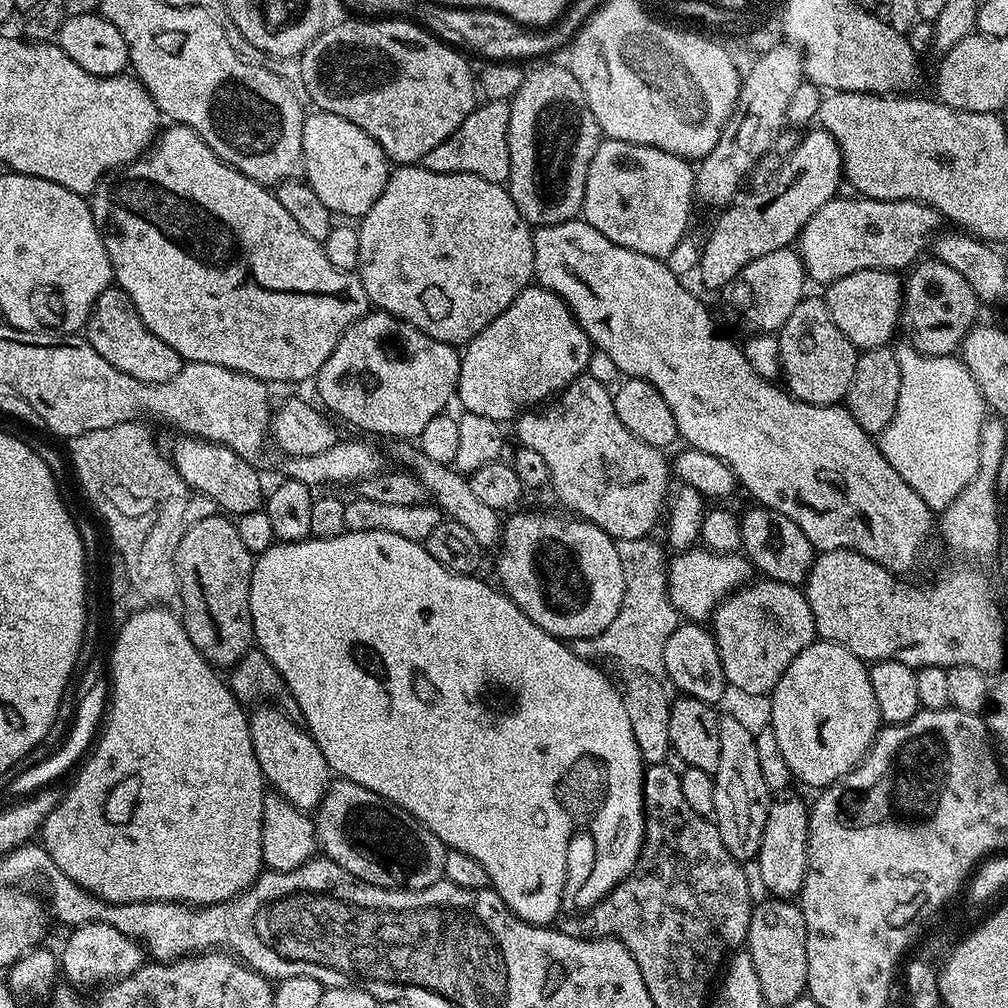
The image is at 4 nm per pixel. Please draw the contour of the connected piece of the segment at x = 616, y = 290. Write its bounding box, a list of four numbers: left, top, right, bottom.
[532,218,934,574]

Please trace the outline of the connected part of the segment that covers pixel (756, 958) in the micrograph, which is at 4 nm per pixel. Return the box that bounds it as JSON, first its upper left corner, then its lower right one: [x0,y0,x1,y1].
[746,898,808,1006]

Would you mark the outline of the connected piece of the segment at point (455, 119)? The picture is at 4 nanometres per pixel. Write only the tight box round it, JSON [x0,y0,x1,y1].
[298,18,478,165]

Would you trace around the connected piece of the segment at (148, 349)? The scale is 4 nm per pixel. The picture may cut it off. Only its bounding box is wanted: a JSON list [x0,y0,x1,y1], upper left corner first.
[86,286,182,384]

